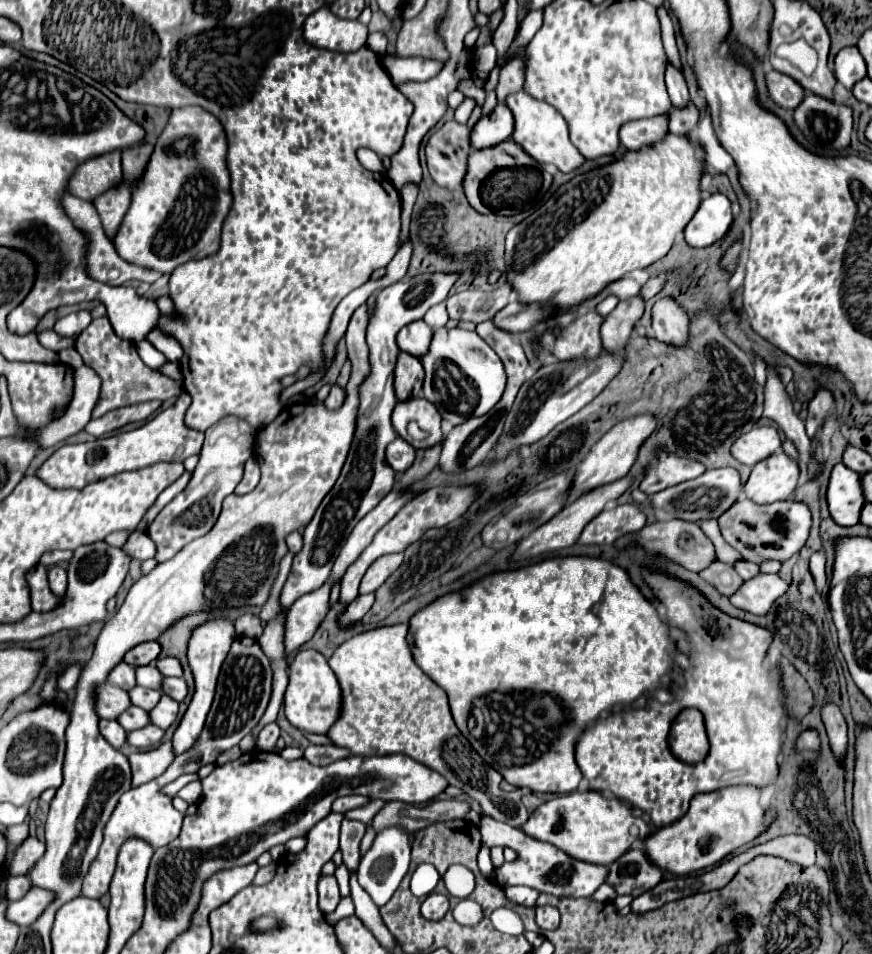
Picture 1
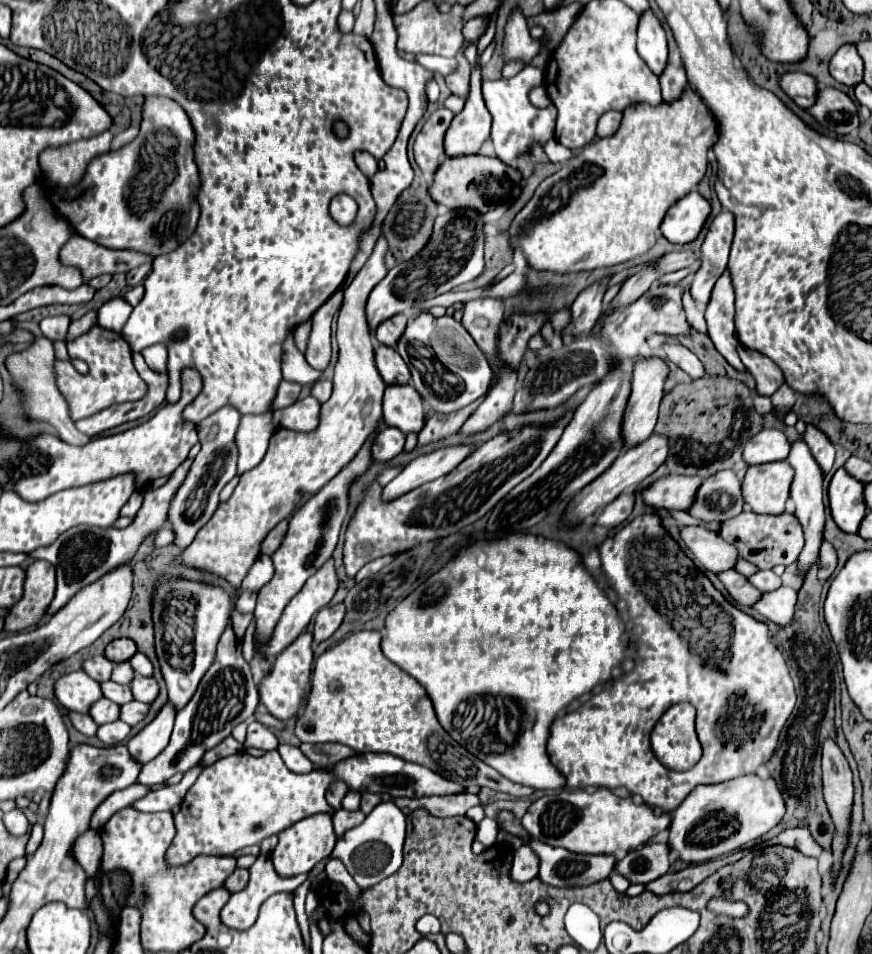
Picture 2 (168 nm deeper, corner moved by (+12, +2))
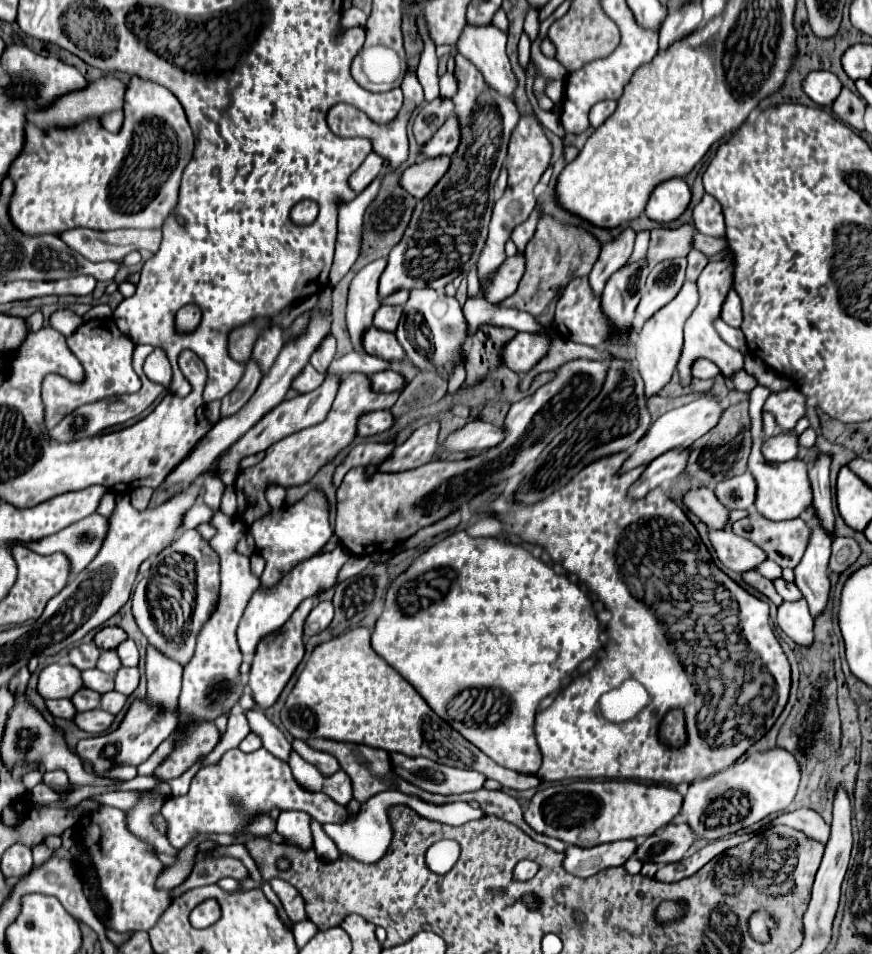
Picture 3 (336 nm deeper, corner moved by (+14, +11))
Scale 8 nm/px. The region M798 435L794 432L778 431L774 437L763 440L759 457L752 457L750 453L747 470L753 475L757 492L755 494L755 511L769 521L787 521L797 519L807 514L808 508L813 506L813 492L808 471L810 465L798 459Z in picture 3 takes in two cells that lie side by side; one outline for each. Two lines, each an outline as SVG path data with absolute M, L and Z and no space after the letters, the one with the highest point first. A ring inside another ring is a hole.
M778 431L774 437L763 440L762 456L770 463L785 463L798 457L798 435Z
M759 452L760 459L752 457L750 453L747 470L753 475L757 492L755 494L755 511L769 521L787 521L797 519L807 514L808 508L813 506L813 492L808 471L810 465L801 459L791 459L785 463L770 463Z

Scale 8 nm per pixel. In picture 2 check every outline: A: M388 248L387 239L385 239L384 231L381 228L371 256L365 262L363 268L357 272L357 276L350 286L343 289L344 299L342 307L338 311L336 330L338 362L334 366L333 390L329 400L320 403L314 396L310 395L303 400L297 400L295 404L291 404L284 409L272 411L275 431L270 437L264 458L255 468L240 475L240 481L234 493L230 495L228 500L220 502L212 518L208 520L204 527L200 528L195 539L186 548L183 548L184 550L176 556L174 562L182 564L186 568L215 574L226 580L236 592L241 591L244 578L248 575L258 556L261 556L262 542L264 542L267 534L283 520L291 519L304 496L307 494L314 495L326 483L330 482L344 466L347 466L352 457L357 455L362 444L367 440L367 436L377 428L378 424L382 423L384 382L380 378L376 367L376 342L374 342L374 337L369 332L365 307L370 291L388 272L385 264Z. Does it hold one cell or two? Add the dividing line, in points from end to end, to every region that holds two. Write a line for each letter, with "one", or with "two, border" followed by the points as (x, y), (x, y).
A: two, border (321, 403), (318, 412), (318, 423), (313, 429), (296, 431), (283, 426), (275, 427)

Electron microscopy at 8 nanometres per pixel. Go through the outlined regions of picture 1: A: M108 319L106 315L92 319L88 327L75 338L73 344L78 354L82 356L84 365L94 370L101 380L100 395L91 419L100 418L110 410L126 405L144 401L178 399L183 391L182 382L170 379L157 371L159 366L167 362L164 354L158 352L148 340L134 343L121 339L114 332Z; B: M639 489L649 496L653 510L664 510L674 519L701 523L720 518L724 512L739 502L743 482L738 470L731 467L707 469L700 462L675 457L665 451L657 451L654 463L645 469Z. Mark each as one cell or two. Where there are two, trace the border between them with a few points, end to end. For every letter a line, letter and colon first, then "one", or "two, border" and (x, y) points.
A: two, border (135, 343), (134, 345), (139, 357), (148, 366), (156, 369)
B: two, border (707, 469), (704, 473), (691, 480), (682, 481), (649, 496)

